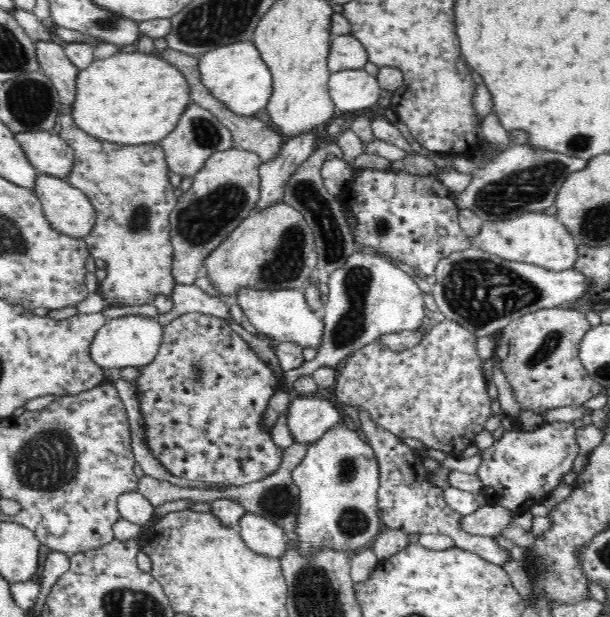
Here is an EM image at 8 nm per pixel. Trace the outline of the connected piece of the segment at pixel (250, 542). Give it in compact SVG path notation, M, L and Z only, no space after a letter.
M245 511L237 518L237 526L243 542L256 553L267 554L278 561L286 555L286 532L270 515Z

